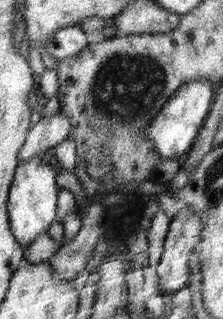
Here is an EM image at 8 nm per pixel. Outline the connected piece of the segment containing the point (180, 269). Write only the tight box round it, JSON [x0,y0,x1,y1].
[156,206,204,295]

